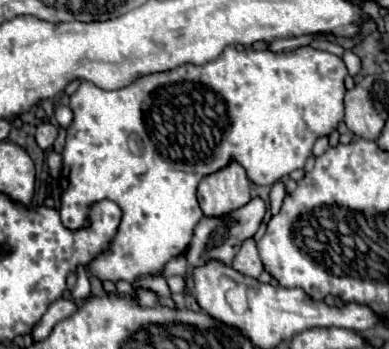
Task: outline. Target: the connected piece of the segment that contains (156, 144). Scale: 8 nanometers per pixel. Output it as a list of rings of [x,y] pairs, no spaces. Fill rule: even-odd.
[[[228,46],[208,64],[184,64],[170,72],[142,76],[130,86],[114,92],[102,90],[92,82],[82,82],[70,96],[74,120],[68,126],[66,148],[62,152],[64,168],[60,174],[60,218],[66,228],[82,230],[90,226],[88,214],[92,204],[114,200],[122,208],[122,220],[116,236],[104,252],[86,264],[86,270],[98,280],[126,280],[130,284],[142,276],[160,274],[172,258],[186,252],[194,226],[204,216],[196,202],[196,188],[202,176],[218,172],[218,168],[226,168],[231,160],[242,164],[248,180],[260,186],[272,186],[282,176],[302,168],[316,138],[328,136],[338,128],[340,120],[344,120],[346,74],[346,66],[338,56],[310,46],[282,54],[252,48],[238,52]]]

